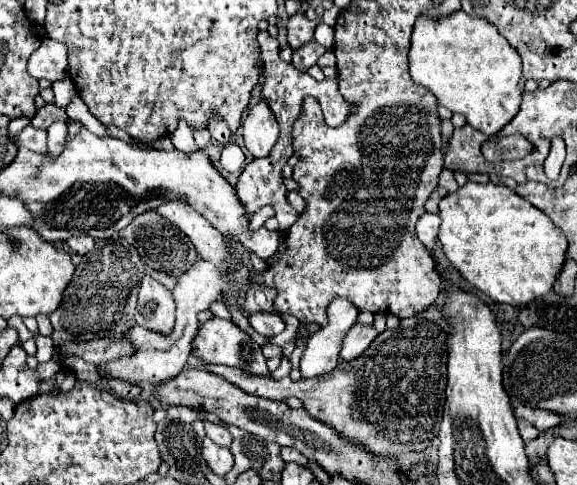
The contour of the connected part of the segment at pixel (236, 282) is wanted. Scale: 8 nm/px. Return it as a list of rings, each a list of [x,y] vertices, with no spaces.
[[[198,259],[192,265],[192,269],[186,271],[178,279],[178,287],[172,291],[174,297],[180,297],[180,301],[176,303],[176,323],[174,323],[172,333],[160,335],[160,333],[148,331],[148,329],[144,329],[140,325],[134,325],[128,331],[134,347],[138,349],[134,355],[118,359],[118,361],[112,361],[112,363],[104,363],[98,369],[92,367],[92,363],[84,363],[84,359],[80,359],[80,357],[74,357],[72,363],[68,363],[68,369],[76,375],[78,381],[88,381],[88,383],[100,381],[100,373],[118,377],[118,379],[134,383],[134,385],[138,385],[140,381],[154,385],[154,383],[162,383],[162,381],[168,381],[168,379],[176,377],[184,369],[184,365],[188,363],[188,357],[190,357],[190,351],[192,351],[192,339],[194,339],[196,329],[198,329],[196,315],[200,311],[208,309],[210,303],[214,303],[214,301],[236,299],[240,287],[246,283],[246,277],[248,277],[248,269],[244,265],[240,265],[236,259],[230,261],[230,273],[226,277],[222,277],[220,271],[216,267],[212,267],[212,265],[208,265],[204,259]]]

